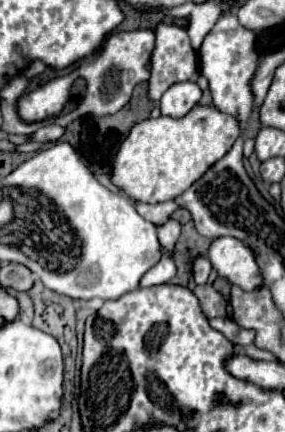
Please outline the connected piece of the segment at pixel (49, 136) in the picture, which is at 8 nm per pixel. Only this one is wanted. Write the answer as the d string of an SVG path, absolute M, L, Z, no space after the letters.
M49 125L38 129L33 135L30 141L36 142L54 142L61 138L65 133L65 127L59 125Z

